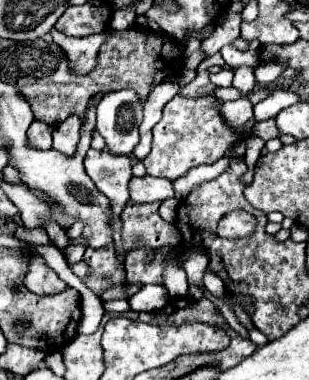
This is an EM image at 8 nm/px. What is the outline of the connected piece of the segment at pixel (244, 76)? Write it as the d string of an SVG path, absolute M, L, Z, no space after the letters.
M237 67L237 69L233 69L233 73L235 73L233 85L235 85L239 91L249 93L249 91L253 89L253 85L255 85L253 69L249 69L249 67Z

